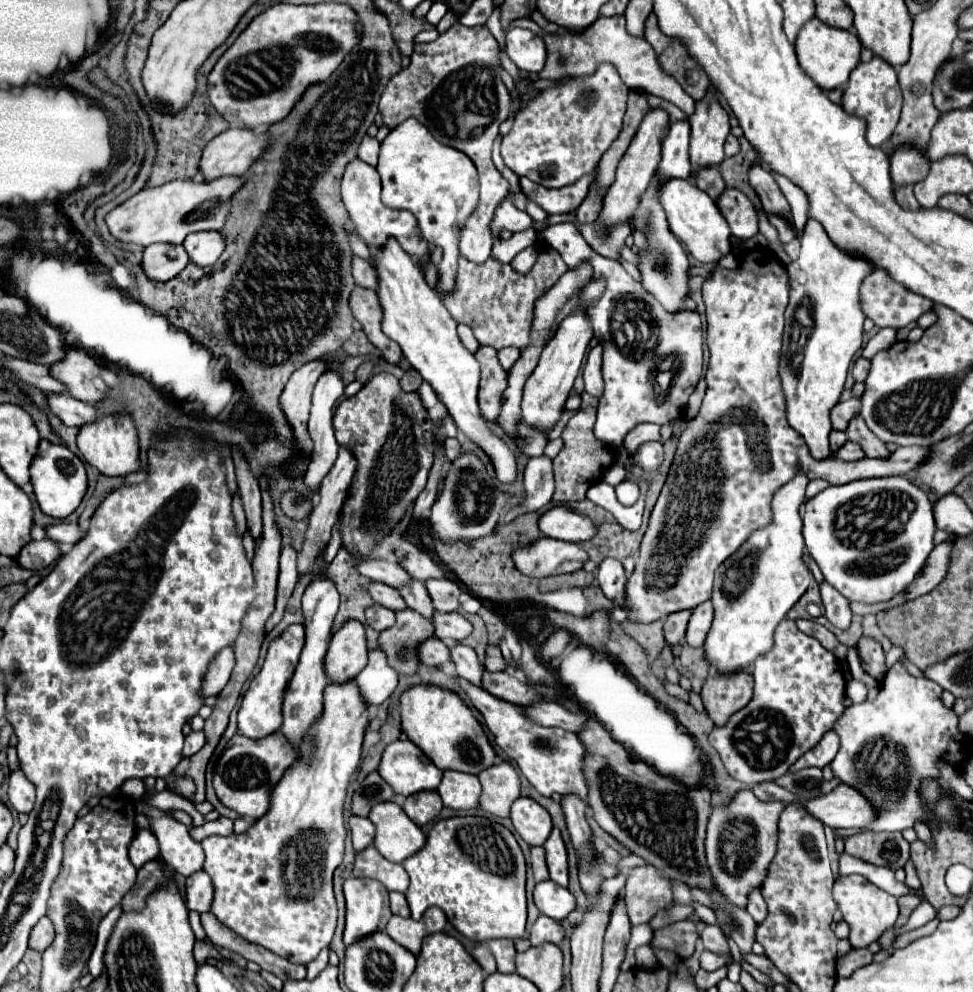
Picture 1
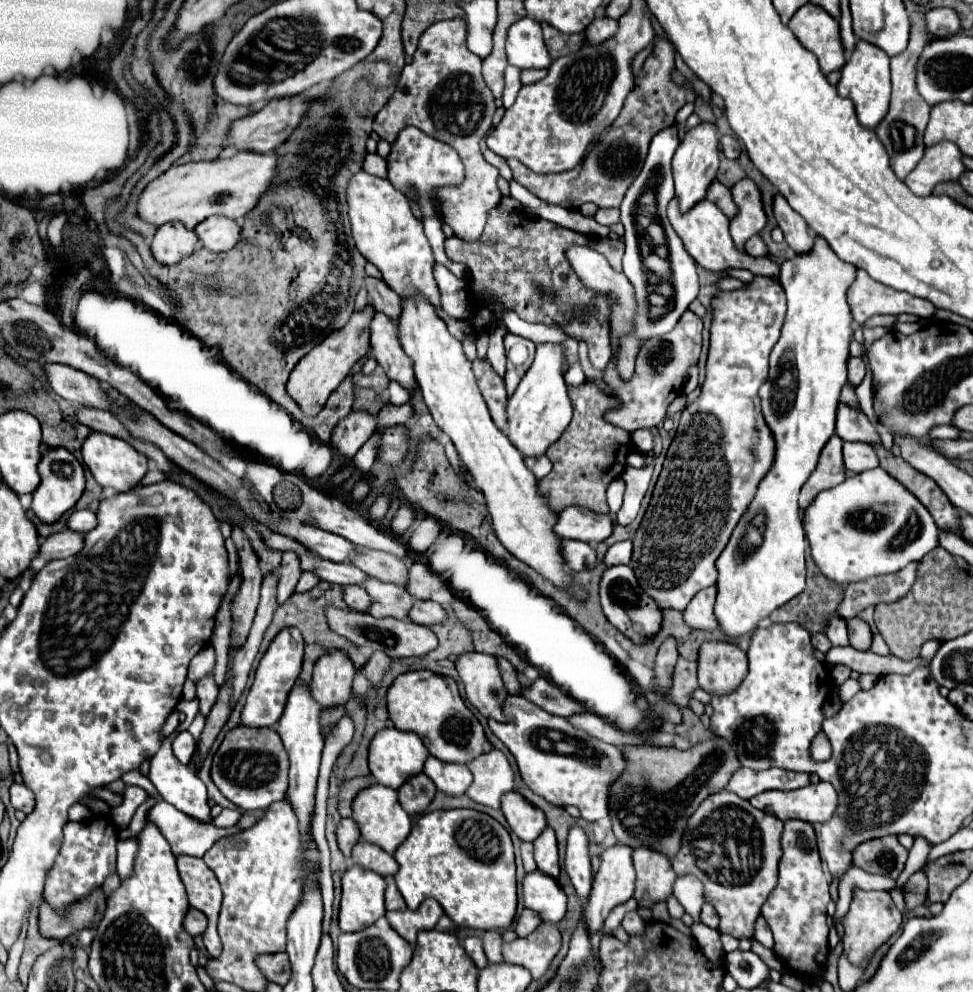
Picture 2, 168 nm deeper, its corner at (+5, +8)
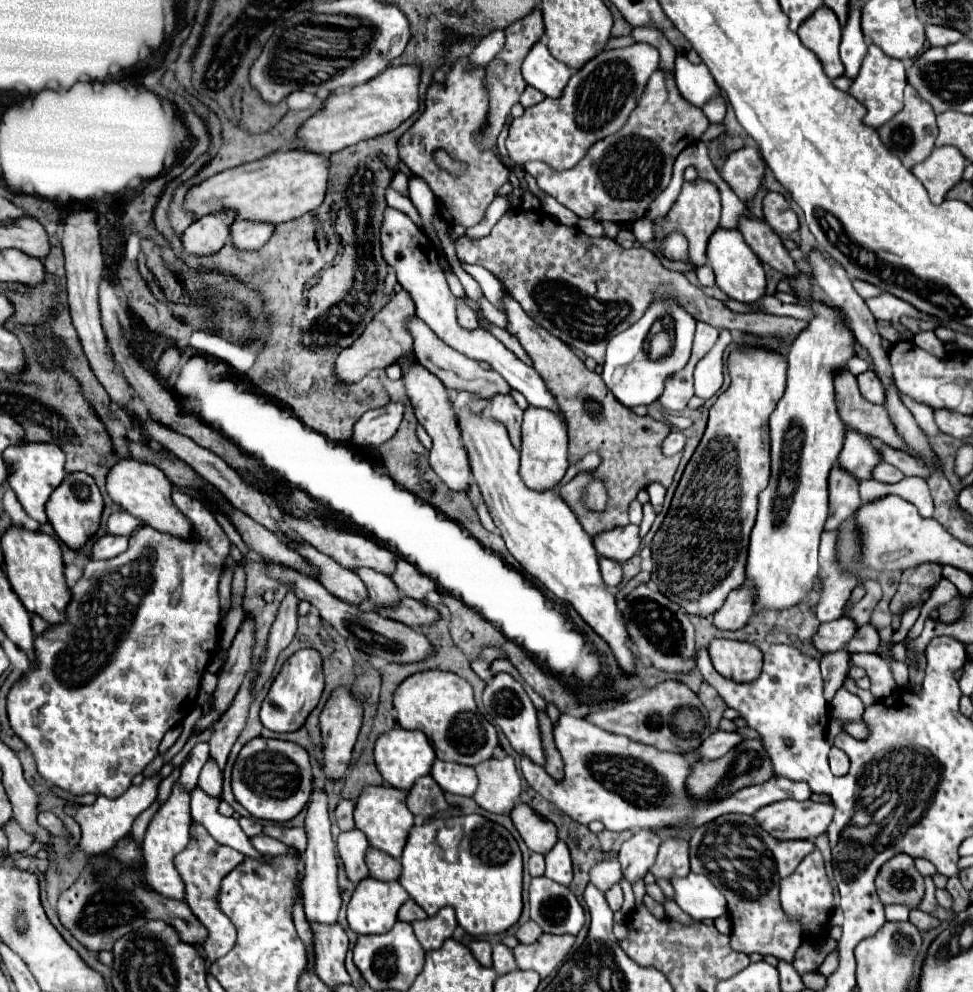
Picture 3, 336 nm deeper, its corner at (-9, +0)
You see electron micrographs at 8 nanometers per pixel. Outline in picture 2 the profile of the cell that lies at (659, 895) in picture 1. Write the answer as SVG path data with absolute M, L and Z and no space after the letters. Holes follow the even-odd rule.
M636 848L632 860L636 868L634 900L638 908L652 908L656 902L666 900L678 878L672 872L672 862L660 856L660 852L648 852L648 848Z

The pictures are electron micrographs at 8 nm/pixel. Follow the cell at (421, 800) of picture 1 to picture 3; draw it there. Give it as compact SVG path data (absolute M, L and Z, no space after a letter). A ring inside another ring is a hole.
M424 776L414 782L414 786L408 792L406 804L412 814L422 814L426 818L434 816L436 812L448 810L444 792L442 792L442 788L438 788L438 784L432 776Z

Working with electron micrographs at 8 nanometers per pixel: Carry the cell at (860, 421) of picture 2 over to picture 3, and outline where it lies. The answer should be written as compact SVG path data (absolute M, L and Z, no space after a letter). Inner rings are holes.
M882 446L882 458L884 458L884 462L888 462L888 464L892 464L894 468L902 470L906 476L918 476L918 478L928 480L930 474L932 474L930 468L918 464L918 460L914 460L914 458L912 458L910 454L906 454L906 452L894 452L892 448Z

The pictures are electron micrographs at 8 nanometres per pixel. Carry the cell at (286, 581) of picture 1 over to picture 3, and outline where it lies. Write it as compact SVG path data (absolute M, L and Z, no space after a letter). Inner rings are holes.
M254 672L250 674L250 678L242 684L242 688L238 690L234 704L230 706L230 710L226 710L222 714L222 720L218 720L218 724L214 724L214 732L208 740L210 744L210 758L218 764L220 770L224 770L228 754L238 738L238 734L242 732L246 718L248 718L248 706L252 702L252 694L250 694L250 684L254 680Z

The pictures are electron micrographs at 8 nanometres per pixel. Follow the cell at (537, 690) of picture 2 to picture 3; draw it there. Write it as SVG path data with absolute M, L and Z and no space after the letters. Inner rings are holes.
M674 680L658 684L656 688L648 690L644 696L638 696L636 700L628 704L618 704L616 710L590 714L586 716L586 720L608 732L628 736L636 742L650 744L658 750L690 754L694 760L700 760L700 756L696 754L696 748L712 734L712 728L708 722L708 710L700 702L700 698L688 686Z

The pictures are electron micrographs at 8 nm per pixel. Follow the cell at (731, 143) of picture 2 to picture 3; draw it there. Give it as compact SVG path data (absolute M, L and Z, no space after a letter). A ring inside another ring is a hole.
M744 146L742 150L734 152L734 156L728 156L720 176L742 202L748 202L760 190L764 170L766 162L762 160L760 150L754 146Z

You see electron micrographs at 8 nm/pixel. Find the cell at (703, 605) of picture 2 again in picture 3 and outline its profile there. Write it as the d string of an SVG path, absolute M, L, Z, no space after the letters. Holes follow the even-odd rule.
M744 582L740 588L732 590L724 606L712 616L712 622L720 630L738 630L754 614L754 588L750 582Z

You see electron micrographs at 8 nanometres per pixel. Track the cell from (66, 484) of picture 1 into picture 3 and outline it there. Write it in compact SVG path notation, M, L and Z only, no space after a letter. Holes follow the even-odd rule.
M84 472L68 474L66 480L56 488L56 492L50 496L50 500L46 504L46 514L48 514L50 524L54 526L56 536L70 550L82 550L84 544L88 542L88 538L92 538L98 532L102 510L104 510L102 494L100 494L94 478Z

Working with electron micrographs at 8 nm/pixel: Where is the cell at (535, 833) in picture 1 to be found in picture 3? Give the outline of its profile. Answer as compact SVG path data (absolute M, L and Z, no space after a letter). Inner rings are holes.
M516 804L510 812L510 818L512 818L516 830L520 832L522 840L530 848L530 852L546 854L558 842L558 834L554 832L554 824L540 818L530 806Z

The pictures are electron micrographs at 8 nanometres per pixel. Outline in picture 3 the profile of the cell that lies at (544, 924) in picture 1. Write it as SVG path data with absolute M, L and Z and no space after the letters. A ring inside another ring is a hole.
M528 920L526 924L522 924L522 926L516 930L516 938L518 938L518 942L522 942L522 944L530 944L530 942L538 940L540 934L542 934L542 930L540 930L538 924L534 924L532 920Z

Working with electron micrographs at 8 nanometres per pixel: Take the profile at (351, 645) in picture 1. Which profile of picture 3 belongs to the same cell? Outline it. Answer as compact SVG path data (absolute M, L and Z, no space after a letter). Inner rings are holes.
M338 688L330 700L326 702L320 714L320 730L322 730L322 750L324 750L324 774L328 780L336 782L344 778L344 772L352 758L352 748L356 744L356 736L362 724L362 706L354 700L354 694L346 688Z

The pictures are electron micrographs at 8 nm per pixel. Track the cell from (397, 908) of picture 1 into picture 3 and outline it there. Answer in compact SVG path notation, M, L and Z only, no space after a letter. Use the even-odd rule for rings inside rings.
M412 898L398 910L398 920L402 920L402 922L414 922L414 920L422 920L422 918L426 918L426 912Z

